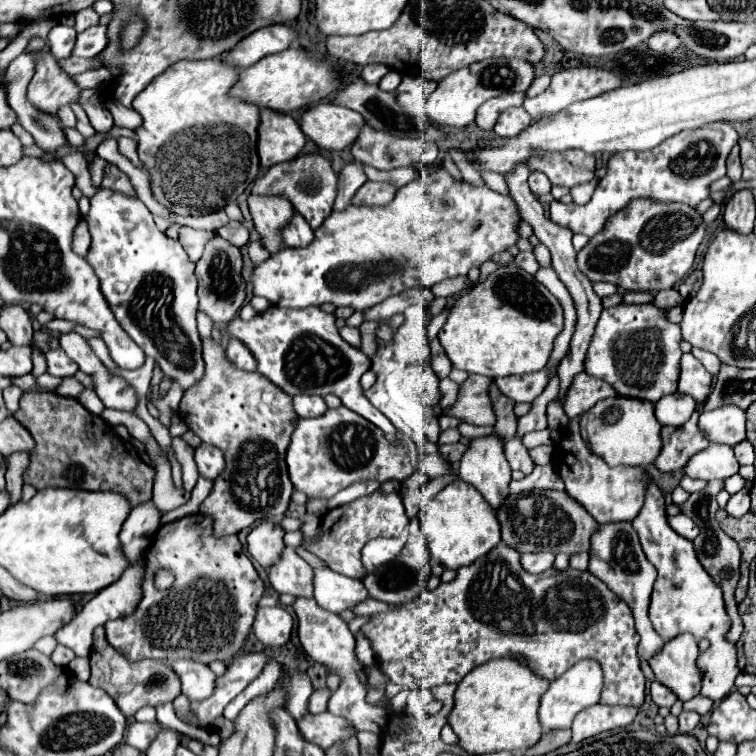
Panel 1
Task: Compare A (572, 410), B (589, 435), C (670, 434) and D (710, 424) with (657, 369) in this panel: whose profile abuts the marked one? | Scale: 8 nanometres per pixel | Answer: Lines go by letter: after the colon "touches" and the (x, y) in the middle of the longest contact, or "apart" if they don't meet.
A: touches (601, 379)
B: touches (636, 397)
C: apart
D: apart

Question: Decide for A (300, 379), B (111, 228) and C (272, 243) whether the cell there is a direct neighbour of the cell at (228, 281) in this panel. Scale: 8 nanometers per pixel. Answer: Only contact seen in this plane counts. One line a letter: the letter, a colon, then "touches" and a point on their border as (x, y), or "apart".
A: touches (233, 319)
B: touches (196, 286)
C: apart

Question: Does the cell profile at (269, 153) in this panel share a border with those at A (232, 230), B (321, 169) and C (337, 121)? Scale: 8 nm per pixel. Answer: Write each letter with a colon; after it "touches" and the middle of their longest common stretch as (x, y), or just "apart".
A: apart
B: touches (284, 161)
C: touches (301, 128)

